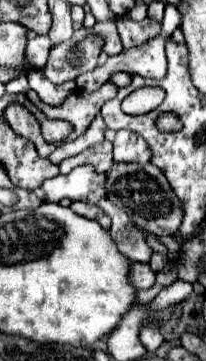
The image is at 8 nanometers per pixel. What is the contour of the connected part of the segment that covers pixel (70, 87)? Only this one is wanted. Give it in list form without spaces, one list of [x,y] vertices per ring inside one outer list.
[[[30,71],[28,83],[40,95],[40,99],[50,105],[60,105],[66,99],[66,95],[70,95],[76,89],[74,81],[66,81],[64,85],[52,85],[40,71]]]

